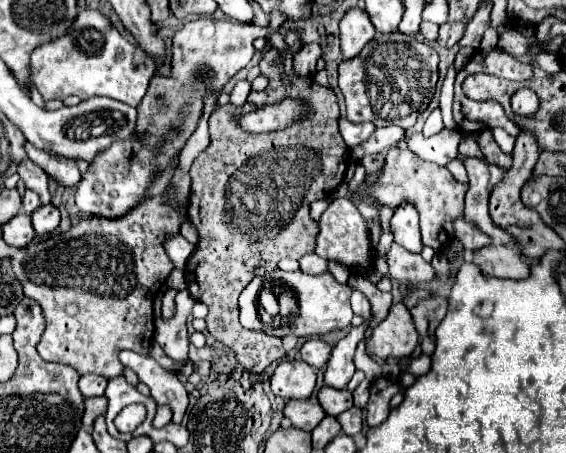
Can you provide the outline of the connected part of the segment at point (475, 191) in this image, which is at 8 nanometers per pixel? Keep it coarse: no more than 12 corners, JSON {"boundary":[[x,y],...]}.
{"boundary":[[463,158],[469,174],[465,218],[497,242],[513,238],[491,222],[489,192],[505,170]]}

